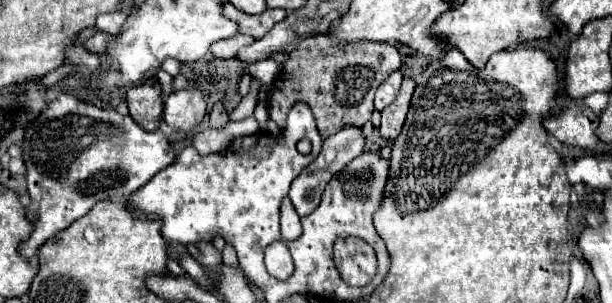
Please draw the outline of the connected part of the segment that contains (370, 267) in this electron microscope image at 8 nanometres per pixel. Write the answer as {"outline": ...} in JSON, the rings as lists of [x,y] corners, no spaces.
{"outline":[[[339,238],[333,250],[335,268],[349,286],[365,286],[377,272],[375,250],[361,238]]]}

